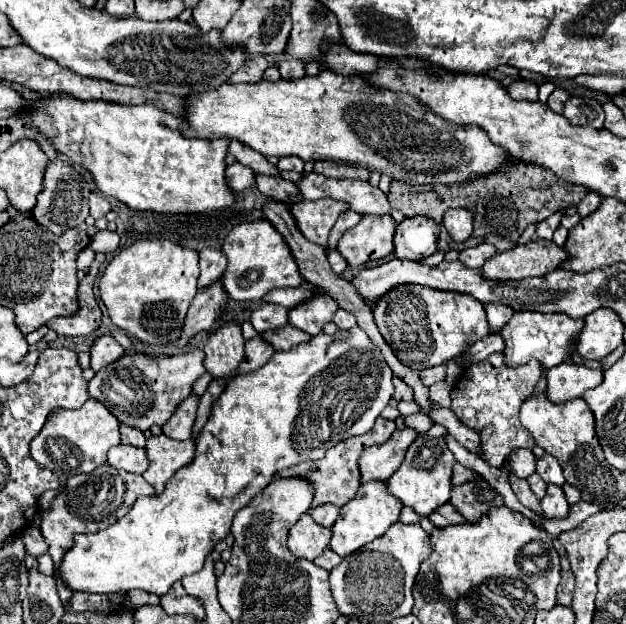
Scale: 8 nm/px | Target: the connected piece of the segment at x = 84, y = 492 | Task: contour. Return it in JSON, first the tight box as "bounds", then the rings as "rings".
{"bounds":[40,464,154,604],"rings":[[[104,464],[100,468],[96,468],[90,474],[78,474],[78,476],[70,476],[66,480],[66,488],[64,492],[60,492],[50,508],[46,512],[42,512],[42,524],[40,524],[40,532],[46,540],[46,544],[50,546],[48,554],[52,556],[54,562],[54,578],[57,583],[57,590],[63,604],[67,604],[72,596],[72,591],[64,584],[59,575],[60,560],[64,556],[64,552],[68,552],[68,548],[72,548],[72,540],[76,534],[88,534],[88,532],[100,532],[104,528],[108,528],[114,520],[116,520],[116,510],[122,506],[122,516],[132,508],[132,504],[136,502],[138,496],[154,496],[154,488],[136,474],[124,472],[124,470],[116,470],[110,464]]]}

